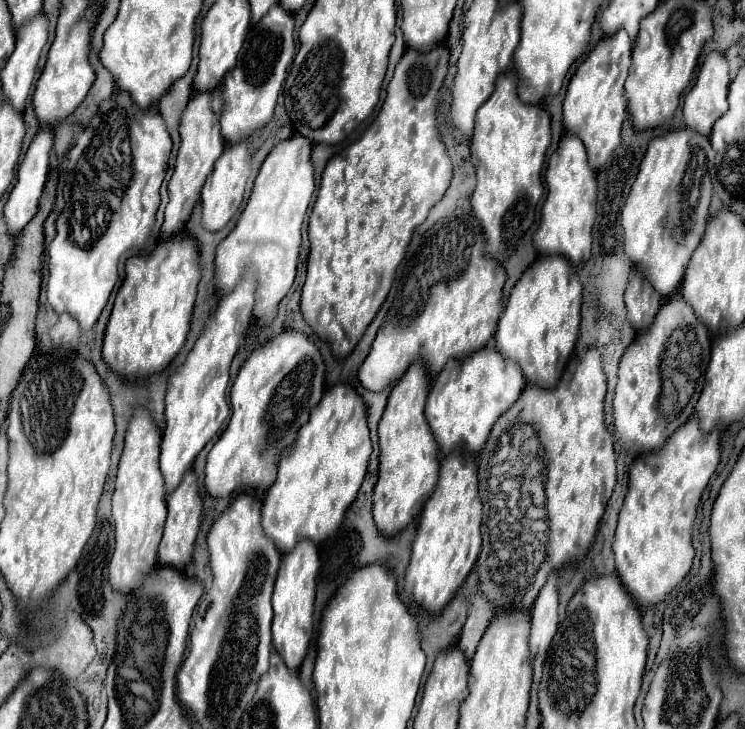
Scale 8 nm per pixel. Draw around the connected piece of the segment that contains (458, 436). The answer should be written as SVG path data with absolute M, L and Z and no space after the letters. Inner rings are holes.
M484 347L464 361L450 361L438 375L426 403L426 419L442 453L464 449L478 455L490 437L492 425L520 397L526 379L514 361L506 361L494 347Z

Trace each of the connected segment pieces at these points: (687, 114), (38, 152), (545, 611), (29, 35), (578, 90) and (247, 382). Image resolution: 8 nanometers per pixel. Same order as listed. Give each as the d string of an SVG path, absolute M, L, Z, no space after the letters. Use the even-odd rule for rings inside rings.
M712 51L706 55L704 65L698 71L694 87L684 99L684 119L686 125L700 133L710 135L716 119L728 109L728 61L724 53Z
M42 127L42 129L36 133L36 137L34 137L34 141L32 141L32 145L30 145L24 161L22 161L20 167L18 167L16 185L14 185L10 197L8 197L6 205L4 205L4 217L6 217L8 233L10 233L12 237L16 237L16 235L28 225L28 221L34 217L34 213L38 211L38 199L40 199L40 195L42 195L44 183L46 183L48 171L50 171L50 167L48 167L48 155L50 155L52 145L54 145L54 135L52 135L52 131L46 129L46 127Z
M552 573L532 609L532 631L530 631L532 657L548 651L556 631L558 631L558 585L556 575Z
M44 13L34 17L16 31L16 49L2 69L2 95L16 109L22 111L30 95L40 51L48 41L48 21Z
M624 29L614 37L604 37L586 57L586 61L572 75L564 99L564 129L578 135L586 149L592 169L600 169L612 151L620 145L620 129L626 119L624 81L630 69L632 41Z
M286 329L266 345L258 347L240 367L230 391L232 417L220 439L208 453L206 463L206 491L212 497L230 497L236 491L268 491L278 475L278 461L286 447L290 447L310 417L310 409L318 405L324 395L324 361L318 347L300 331Z

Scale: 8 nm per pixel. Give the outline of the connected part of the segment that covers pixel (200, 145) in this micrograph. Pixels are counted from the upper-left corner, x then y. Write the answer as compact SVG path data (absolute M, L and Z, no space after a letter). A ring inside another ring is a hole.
M212 89L206 93L192 93L182 119L180 119L180 137L182 145L176 157L176 169L168 183L170 201L166 205L164 225L162 225L162 237L172 239L180 235L186 221L192 215L192 209L196 201L200 199L200 191L206 183L206 177L214 171L214 163L224 153L224 137L220 133L220 115L222 115L222 89Z

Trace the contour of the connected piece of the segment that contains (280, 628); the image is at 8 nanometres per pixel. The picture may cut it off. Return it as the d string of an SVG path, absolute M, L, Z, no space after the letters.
M302 541L302 545L294 549L294 553L284 555L278 569L278 579L272 595L272 605L274 605L272 641L274 649L282 655L282 659L292 671L300 669L314 633L314 597L316 597L318 569L320 569L318 547L312 541Z

